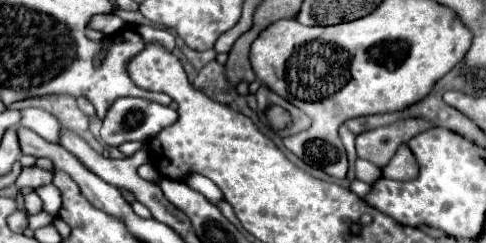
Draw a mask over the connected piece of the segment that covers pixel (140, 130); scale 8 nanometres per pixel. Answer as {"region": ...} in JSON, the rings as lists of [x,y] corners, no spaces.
{"region":[[[123,97],[113,101],[113,105],[109,107],[105,119],[103,119],[103,127],[101,127],[101,139],[107,145],[121,145],[125,141],[151,141],[159,131],[163,131],[165,127],[173,125],[177,121],[177,111],[165,105],[159,105],[155,101],[149,99],[141,99],[141,97]]]}

